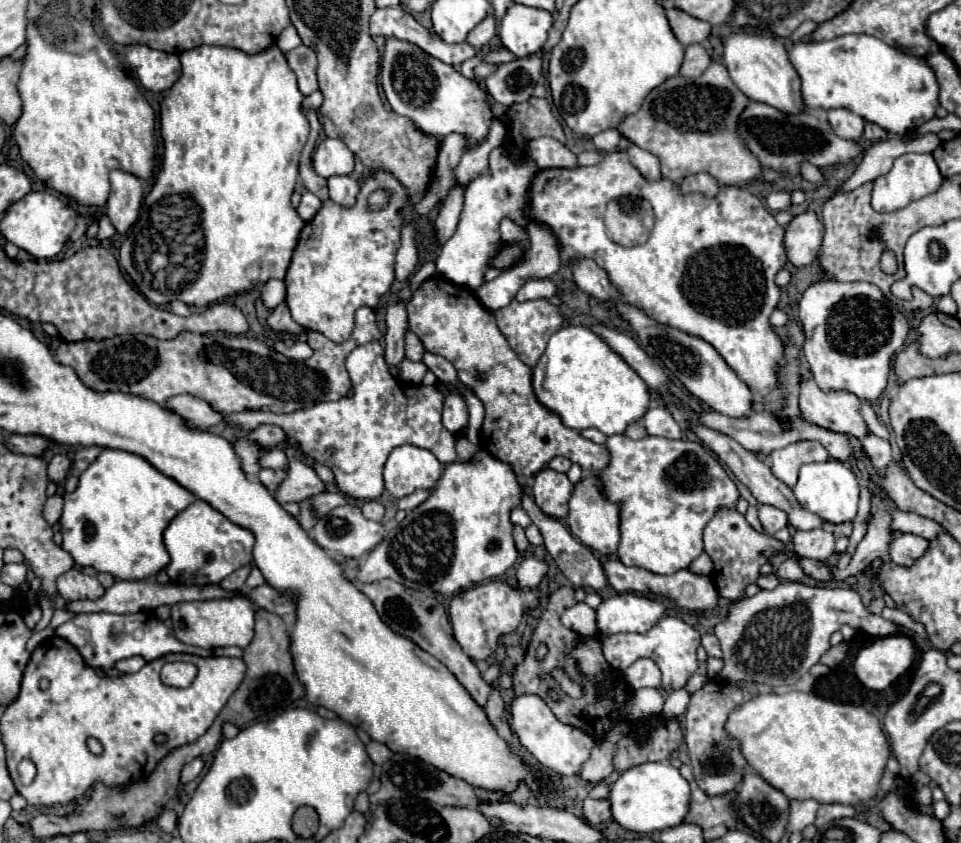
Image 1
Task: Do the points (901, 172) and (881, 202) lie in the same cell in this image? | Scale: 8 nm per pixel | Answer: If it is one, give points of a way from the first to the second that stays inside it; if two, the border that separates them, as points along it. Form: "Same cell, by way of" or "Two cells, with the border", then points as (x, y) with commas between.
Same cell, by way of (885, 198)

